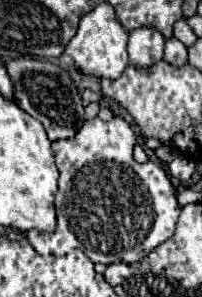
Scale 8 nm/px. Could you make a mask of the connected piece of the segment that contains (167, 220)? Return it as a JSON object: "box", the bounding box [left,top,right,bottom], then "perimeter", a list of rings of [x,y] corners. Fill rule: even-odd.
{"box":[27,116,181,264],"perimeter":[[[115,116],[111,122],[103,122],[101,118],[87,120],[73,140],[53,142],[53,154],[57,160],[57,170],[61,174],[59,192],[55,196],[57,230],[53,234],[37,232],[37,230],[27,232],[31,246],[41,256],[51,256],[51,254],[61,256],[61,254],[67,254],[69,250],[79,248],[93,262],[131,264],[131,262],[139,262],[153,248],[157,248],[161,242],[173,236],[181,208],[177,204],[177,194],[171,184],[171,178],[167,170],[163,168],[163,164],[159,162],[147,160],[145,164],[137,164],[133,160],[135,144],[137,144],[137,138],[131,126],[119,116]]]}

